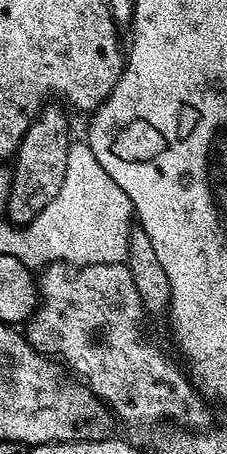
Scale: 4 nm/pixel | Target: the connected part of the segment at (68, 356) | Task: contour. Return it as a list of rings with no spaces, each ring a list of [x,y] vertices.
[[[126,263],[86,264],[84,268],[69,270],[66,264],[49,264],[38,273],[39,302],[35,313],[26,321],[27,340],[44,356],[65,365],[68,373],[81,378],[98,400],[127,424],[155,424],[158,420],[175,420],[176,425],[192,430],[208,427],[204,397],[185,375],[155,344],[143,337],[143,304],[133,286],[133,274]]]

